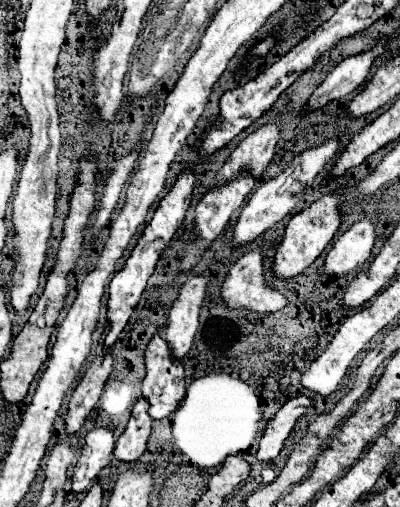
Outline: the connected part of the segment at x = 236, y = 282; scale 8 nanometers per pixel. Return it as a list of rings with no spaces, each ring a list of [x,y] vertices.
[[[260,248],[236,260],[222,284],[222,298],[230,308],[242,306],[254,312],[276,312],[288,304],[286,296],[266,282]]]

